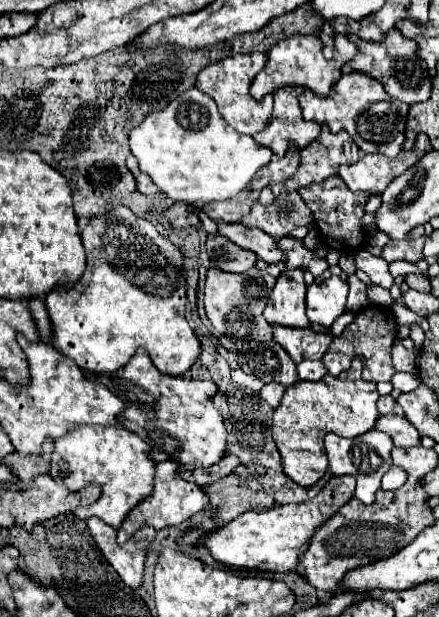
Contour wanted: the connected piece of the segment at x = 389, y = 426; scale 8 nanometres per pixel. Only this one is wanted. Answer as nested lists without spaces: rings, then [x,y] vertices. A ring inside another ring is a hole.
[[[381,414],[377,418],[377,424],[375,424],[375,430],[379,432],[385,432],[393,438],[395,446],[399,448],[409,448],[409,446],[417,446],[421,442],[421,436],[419,432],[413,428],[413,424],[409,424],[403,416],[399,414]]]

